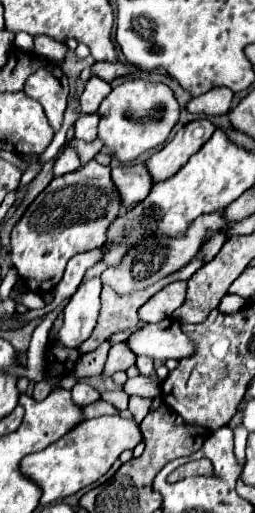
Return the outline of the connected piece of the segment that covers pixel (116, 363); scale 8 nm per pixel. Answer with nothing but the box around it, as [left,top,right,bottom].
[104,342,136,378]

